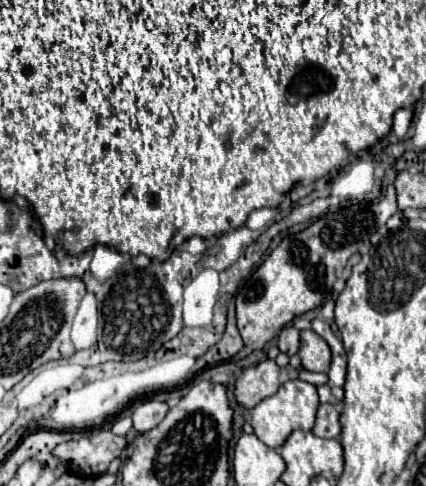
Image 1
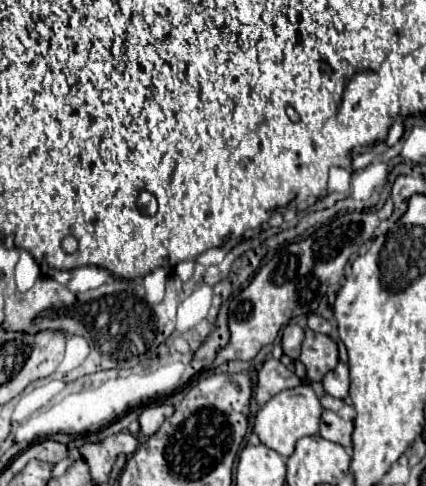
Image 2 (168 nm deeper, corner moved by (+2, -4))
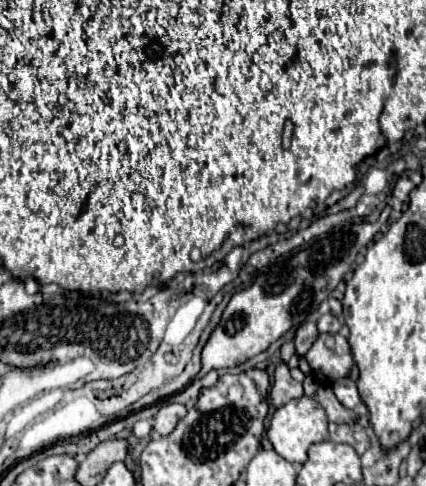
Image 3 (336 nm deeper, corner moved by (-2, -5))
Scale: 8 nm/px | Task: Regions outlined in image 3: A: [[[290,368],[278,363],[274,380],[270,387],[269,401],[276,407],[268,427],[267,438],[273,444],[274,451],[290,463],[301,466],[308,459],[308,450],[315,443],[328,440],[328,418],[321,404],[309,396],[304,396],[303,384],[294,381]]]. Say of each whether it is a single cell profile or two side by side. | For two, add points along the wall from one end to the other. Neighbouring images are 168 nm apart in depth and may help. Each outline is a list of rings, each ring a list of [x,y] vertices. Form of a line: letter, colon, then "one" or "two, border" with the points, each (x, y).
A: two, border (303, 396), (292, 398), (276, 408)

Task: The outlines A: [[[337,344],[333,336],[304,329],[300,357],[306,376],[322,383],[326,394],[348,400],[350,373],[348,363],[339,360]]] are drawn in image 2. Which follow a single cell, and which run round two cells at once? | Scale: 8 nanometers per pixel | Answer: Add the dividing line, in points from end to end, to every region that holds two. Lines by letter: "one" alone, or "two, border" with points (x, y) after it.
A: two, border (340, 361), (322, 378), (322, 382)

